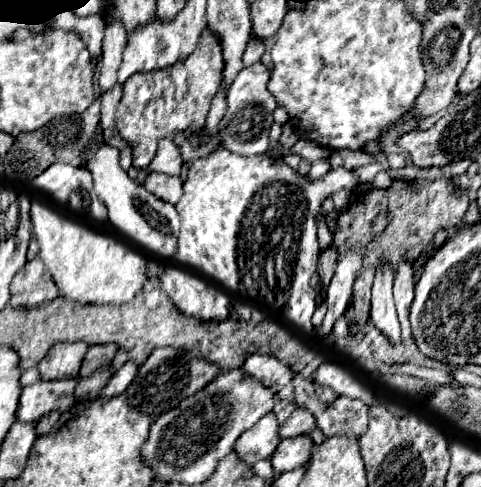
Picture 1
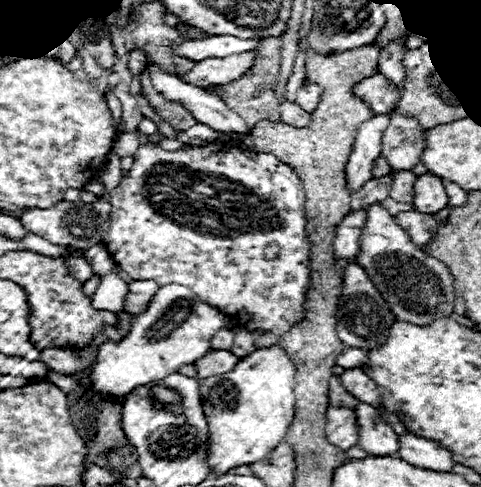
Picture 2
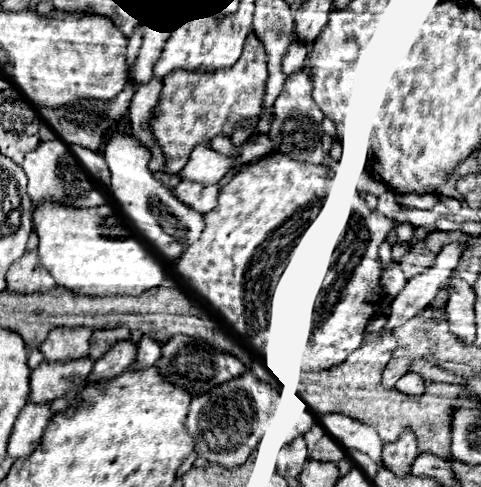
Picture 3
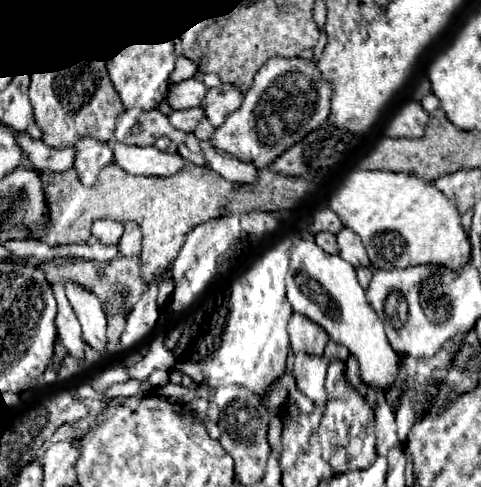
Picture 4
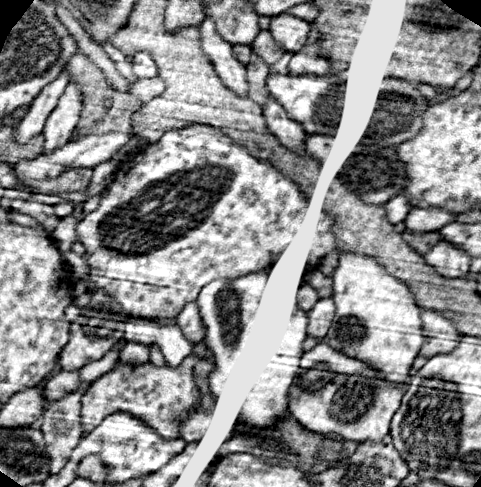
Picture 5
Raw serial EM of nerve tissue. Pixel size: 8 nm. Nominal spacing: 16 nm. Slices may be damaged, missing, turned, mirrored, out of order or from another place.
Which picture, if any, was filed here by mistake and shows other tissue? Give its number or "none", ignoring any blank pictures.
none

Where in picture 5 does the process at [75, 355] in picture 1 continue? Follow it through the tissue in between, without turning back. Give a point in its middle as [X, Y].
[448, 261]

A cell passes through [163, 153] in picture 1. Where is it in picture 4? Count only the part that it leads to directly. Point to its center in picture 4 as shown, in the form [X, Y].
[311, 376]

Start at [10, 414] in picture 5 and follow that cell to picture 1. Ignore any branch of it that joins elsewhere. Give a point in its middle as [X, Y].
[267, 13]

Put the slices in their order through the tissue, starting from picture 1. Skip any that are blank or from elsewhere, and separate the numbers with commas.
1, 4, 3, 2, 5

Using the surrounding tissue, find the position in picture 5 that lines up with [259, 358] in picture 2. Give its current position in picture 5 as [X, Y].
[342, 279]

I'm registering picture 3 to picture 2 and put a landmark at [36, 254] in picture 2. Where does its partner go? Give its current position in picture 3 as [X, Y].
[263, 84]

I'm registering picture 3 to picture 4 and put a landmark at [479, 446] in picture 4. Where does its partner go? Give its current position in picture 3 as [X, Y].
[46, 63]

